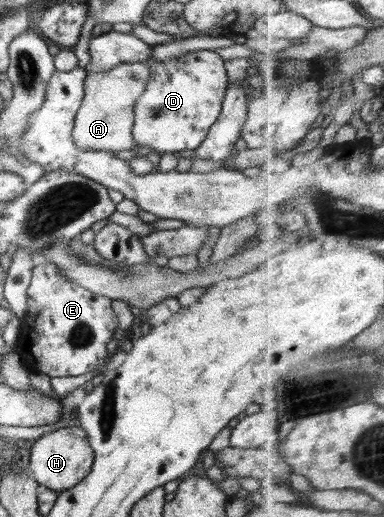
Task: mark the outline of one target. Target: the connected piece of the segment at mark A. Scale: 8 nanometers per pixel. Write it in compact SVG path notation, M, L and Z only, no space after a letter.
M148 62L123 63L109 69L109 71L99 71L99 73L88 73L84 85L84 98L74 119L72 131L73 141L79 149L85 151L127 151L134 149L135 141L132 134L134 126L134 105L138 97L146 89L145 82L150 77L150 67Z

